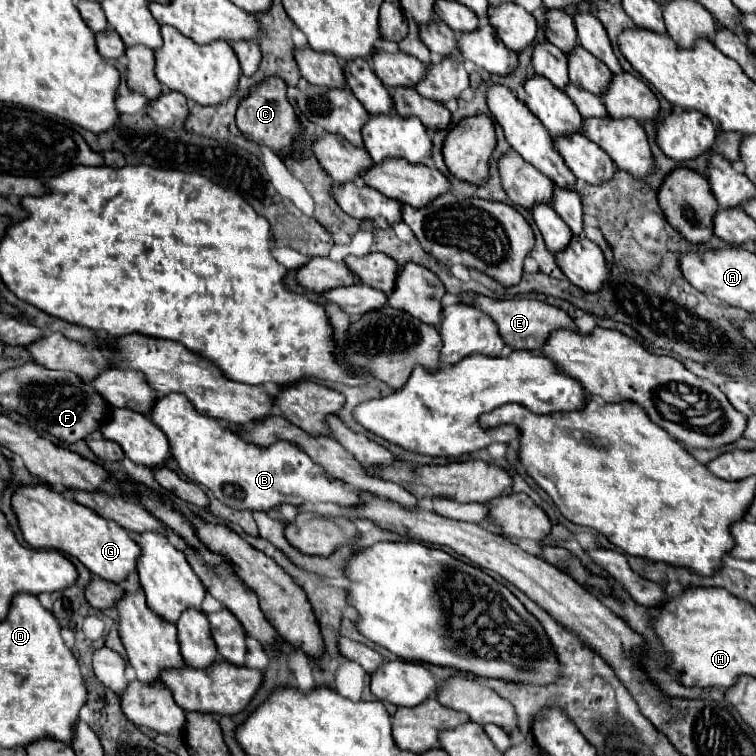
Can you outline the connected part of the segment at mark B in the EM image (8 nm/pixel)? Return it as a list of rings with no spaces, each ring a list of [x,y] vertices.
[[[181,394],[157,398],[151,410],[151,420],[163,430],[169,440],[173,460],[181,472],[205,486],[225,506],[235,510],[271,510],[277,504],[301,502],[333,502],[339,506],[359,504],[355,490],[341,480],[329,478],[297,444],[277,440],[269,448],[249,444],[235,436],[233,430],[221,428],[217,420],[197,414]]]

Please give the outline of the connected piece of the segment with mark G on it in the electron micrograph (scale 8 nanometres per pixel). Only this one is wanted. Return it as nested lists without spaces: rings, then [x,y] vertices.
[[[23,486],[13,494],[13,510],[19,518],[25,542],[33,548],[53,548],[57,552],[75,556],[95,576],[111,580],[115,584],[125,582],[131,574],[137,572],[141,548],[129,532],[117,528],[117,524],[109,524],[109,520],[101,520],[101,516],[97,516],[91,508],[85,508],[83,504],[71,498],[65,498],[49,486]]]

